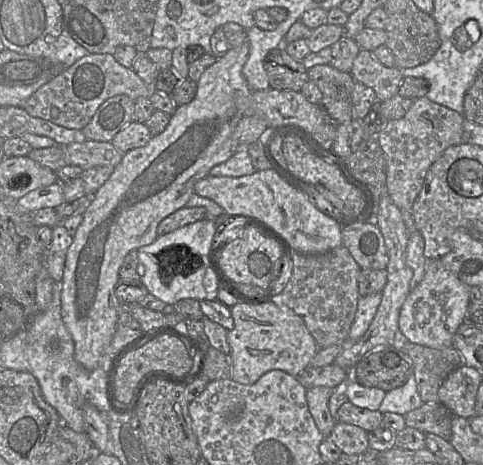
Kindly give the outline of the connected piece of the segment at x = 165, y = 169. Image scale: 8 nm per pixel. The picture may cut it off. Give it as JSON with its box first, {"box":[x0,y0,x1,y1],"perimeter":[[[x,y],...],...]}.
{"box":[60,36,252,371],"perimeter":[[[247,36],[246,42],[244,42],[239,47],[230,48],[224,56],[217,58],[216,62],[209,66],[203,72],[199,81],[197,82],[197,92],[194,99],[188,104],[177,106],[175,108],[174,112],[171,114],[169,124],[162,133],[156,136],[152,136],[150,141],[145,146],[129,150],[123,154],[122,160],[118,165],[114,167],[112,174],[109,176],[106,182],[93,194],[93,196],[89,198],[89,200],[84,205],[84,208],[82,209],[82,222],[80,223],[75,235],[73,236],[72,244],[68,248],[63,277],[60,282],[61,317],[74,342],[75,360],[84,369],[92,371],[98,367],[104,367],[107,359],[110,356],[110,344],[115,333],[120,305],[120,301],[115,294],[115,286],[119,281],[119,270],[126,255],[129,252],[137,250],[142,246],[151,244],[158,237],[157,227],[159,223],[176,210],[186,206],[186,203],[190,199],[191,195],[194,193],[194,184],[198,180],[209,175],[210,170],[214,166],[224,163],[237,151],[238,147],[234,145],[232,134],[239,121],[246,114],[247,102],[252,93],[252,90],[250,89],[242,73],[242,69],[248,59],[248,55],[249,43]]]}

